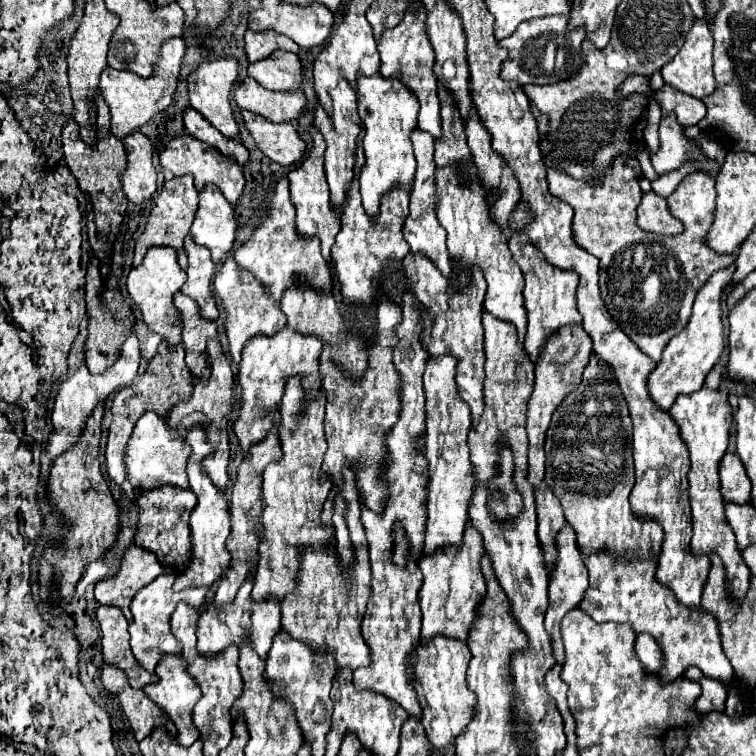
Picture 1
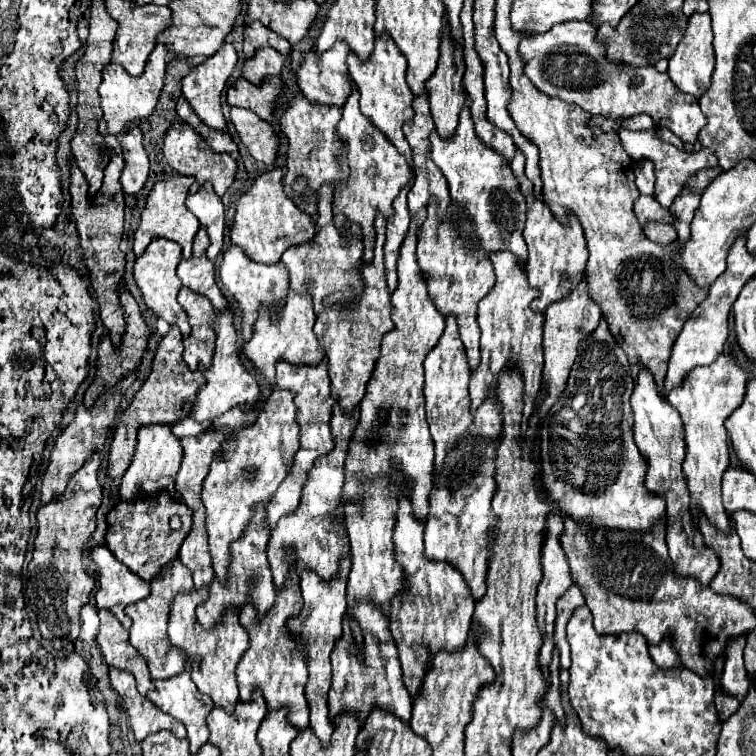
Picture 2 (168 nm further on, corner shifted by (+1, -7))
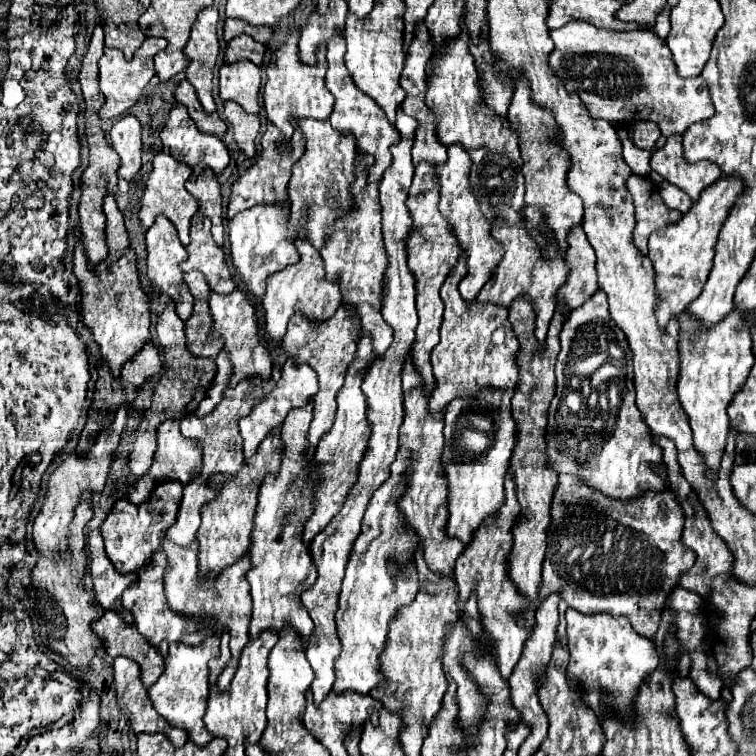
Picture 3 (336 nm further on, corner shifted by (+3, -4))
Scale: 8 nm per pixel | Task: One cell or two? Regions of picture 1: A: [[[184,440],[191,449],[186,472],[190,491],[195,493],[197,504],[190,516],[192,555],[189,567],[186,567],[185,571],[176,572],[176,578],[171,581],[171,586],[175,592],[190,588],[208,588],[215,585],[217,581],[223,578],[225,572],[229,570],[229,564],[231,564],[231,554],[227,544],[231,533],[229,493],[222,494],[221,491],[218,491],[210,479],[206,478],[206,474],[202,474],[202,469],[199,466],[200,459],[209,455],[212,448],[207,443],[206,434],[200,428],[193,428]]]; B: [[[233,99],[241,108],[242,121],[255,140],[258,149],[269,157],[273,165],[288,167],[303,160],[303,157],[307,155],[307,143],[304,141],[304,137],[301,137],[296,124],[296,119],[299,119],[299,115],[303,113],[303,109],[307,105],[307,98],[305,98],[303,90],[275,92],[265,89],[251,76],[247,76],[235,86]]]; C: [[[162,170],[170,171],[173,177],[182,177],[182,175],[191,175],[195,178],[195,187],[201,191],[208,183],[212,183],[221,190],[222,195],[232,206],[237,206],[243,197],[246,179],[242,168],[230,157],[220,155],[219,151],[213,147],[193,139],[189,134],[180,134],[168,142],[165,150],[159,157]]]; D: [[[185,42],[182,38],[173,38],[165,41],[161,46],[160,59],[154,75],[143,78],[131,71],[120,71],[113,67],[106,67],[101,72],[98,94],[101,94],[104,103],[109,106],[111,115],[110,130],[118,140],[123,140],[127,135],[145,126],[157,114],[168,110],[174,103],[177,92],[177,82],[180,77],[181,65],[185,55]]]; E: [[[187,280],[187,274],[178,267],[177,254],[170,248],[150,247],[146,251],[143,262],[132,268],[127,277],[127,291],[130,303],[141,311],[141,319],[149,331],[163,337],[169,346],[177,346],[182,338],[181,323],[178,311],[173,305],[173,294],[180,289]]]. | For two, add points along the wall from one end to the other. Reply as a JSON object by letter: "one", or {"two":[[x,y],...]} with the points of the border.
{"A":"one","B":{"two":[[242,110],[255,112],[273,122],[291,121],[295,123]]},"C":"one","D":"one","E":"one"}

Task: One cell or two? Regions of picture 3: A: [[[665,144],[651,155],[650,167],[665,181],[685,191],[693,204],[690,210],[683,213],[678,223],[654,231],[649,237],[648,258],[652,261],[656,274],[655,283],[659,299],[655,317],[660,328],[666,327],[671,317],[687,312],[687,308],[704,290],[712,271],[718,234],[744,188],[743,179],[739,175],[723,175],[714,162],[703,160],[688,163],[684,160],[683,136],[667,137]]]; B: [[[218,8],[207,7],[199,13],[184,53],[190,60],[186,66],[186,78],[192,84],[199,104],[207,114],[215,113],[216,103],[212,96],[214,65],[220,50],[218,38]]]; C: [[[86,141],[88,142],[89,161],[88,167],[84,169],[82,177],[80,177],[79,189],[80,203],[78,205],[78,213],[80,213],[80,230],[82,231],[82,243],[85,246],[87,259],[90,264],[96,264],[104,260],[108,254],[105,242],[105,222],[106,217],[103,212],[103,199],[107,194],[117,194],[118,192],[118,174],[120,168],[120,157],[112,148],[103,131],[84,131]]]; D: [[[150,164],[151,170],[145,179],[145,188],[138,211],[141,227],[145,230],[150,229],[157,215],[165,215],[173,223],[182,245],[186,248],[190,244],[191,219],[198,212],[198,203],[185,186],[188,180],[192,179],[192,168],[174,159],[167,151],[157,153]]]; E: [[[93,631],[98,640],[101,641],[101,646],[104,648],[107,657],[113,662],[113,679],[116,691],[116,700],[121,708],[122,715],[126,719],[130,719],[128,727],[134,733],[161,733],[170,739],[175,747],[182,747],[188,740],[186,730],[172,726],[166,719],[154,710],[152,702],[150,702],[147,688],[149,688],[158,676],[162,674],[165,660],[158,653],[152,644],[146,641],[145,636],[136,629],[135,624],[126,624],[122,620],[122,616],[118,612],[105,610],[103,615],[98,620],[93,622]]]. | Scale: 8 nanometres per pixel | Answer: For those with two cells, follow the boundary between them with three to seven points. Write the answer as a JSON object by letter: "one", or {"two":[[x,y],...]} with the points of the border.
{"A":{"two":[[723,175],[712,182],[693,202]]},"B":"one","C":"one","D":"one","E":{"two":[[112,659],[118,655],[131,658],[139,667],[139,679],[146,688]]}}

